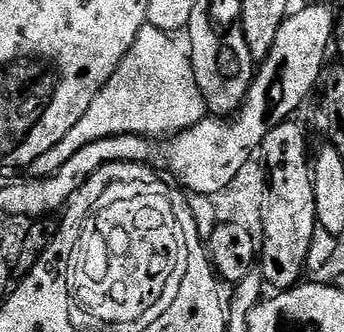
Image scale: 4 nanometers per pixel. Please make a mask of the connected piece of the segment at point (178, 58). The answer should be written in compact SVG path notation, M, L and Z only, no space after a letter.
M150 25L137 33L137 41L125 53L121 65L109 77L109 81L93 97L93 105L85 109L85 117L49 149L37 161L33 161L29 171L32 176L42 177L59 171L71 157L85 145L101 141L114 135L145 135L148 137L170 137L180 131L188 131L193 125L208 118L207 103L197 85L193 73L191 56L182 42L178 43L174 34Z

